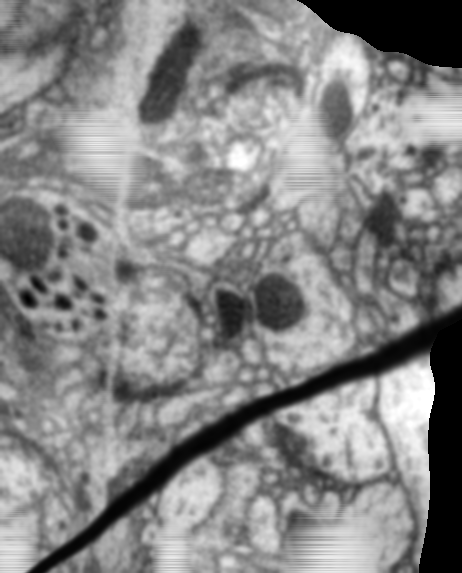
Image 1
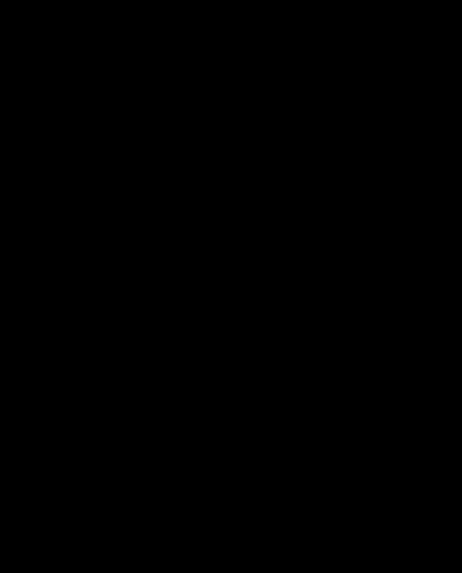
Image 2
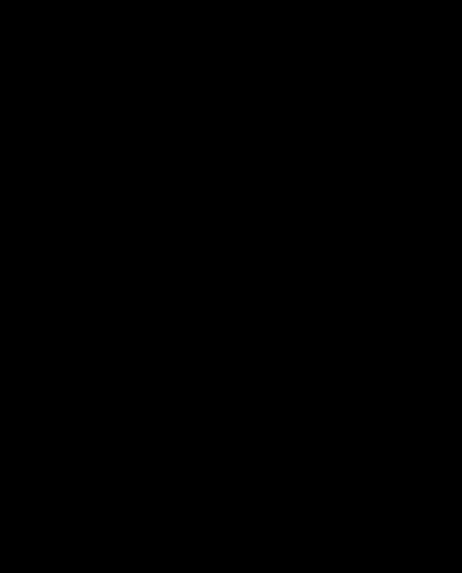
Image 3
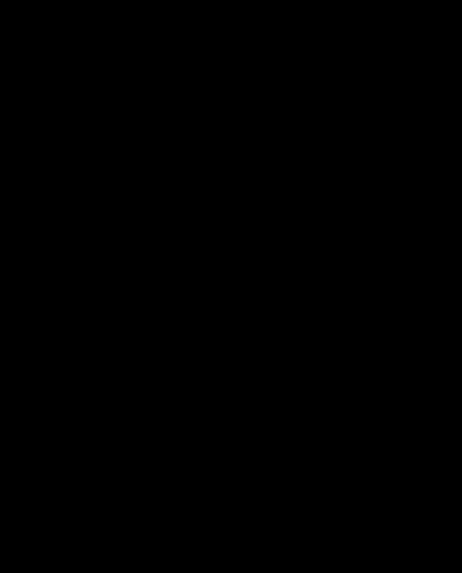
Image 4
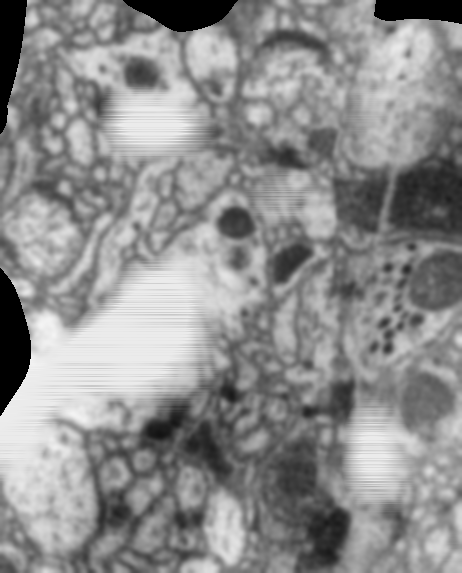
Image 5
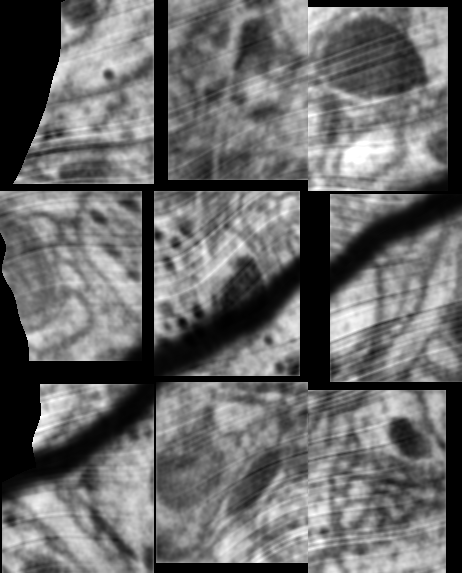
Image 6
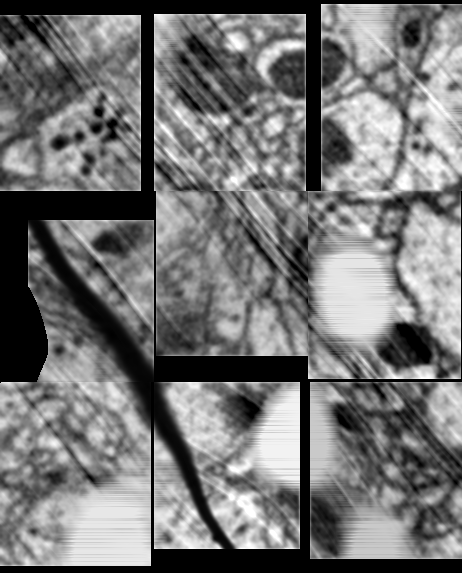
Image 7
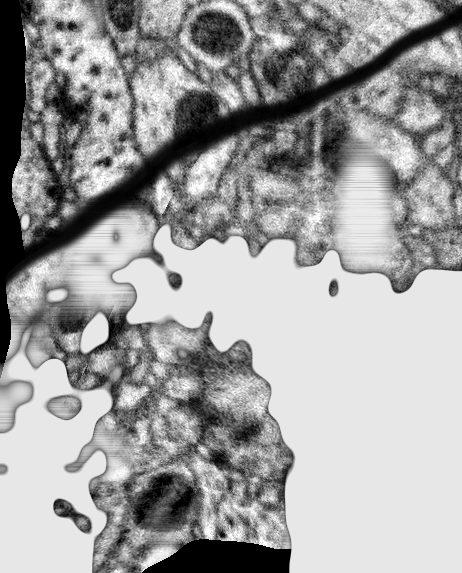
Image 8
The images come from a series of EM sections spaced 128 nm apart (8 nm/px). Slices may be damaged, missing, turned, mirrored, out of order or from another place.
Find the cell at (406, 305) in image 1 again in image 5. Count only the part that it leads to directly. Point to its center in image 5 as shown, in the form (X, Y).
(143, 199)

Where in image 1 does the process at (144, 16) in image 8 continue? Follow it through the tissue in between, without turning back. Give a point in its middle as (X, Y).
(320, 215)

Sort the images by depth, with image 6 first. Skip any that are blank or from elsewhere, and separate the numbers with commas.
6, 5, 1, 7, 8

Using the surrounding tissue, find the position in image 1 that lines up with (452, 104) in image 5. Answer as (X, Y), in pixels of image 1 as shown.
(90, 70)

